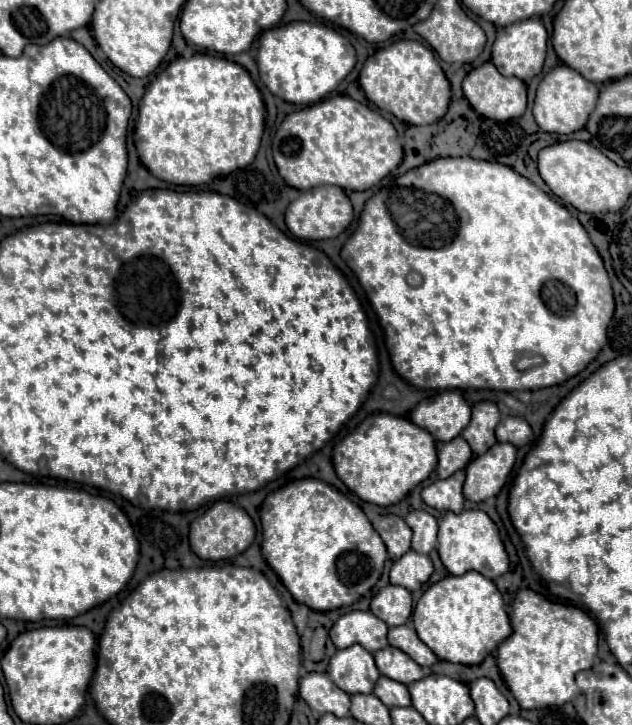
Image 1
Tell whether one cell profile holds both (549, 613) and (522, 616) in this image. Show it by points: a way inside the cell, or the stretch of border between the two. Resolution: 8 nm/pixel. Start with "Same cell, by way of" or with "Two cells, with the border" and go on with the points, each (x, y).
Same cell, by way of (541, 615)

